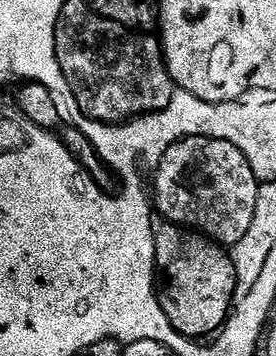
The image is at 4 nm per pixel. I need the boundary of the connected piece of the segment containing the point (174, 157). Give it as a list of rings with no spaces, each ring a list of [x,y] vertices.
[[[193,135],[190,139],[171,145],[171,149],[163,153],[160,163],[156,164],[155,171],[157,176],[151,179],[151,195],[155,200],[156,214],[162,220],[196,231],[226,249],[232,249],[247,234],[247,228],[255,218],[255,197],[259,197],[259,181],[247,157],[243,157],[235,145],[222,139]]]

